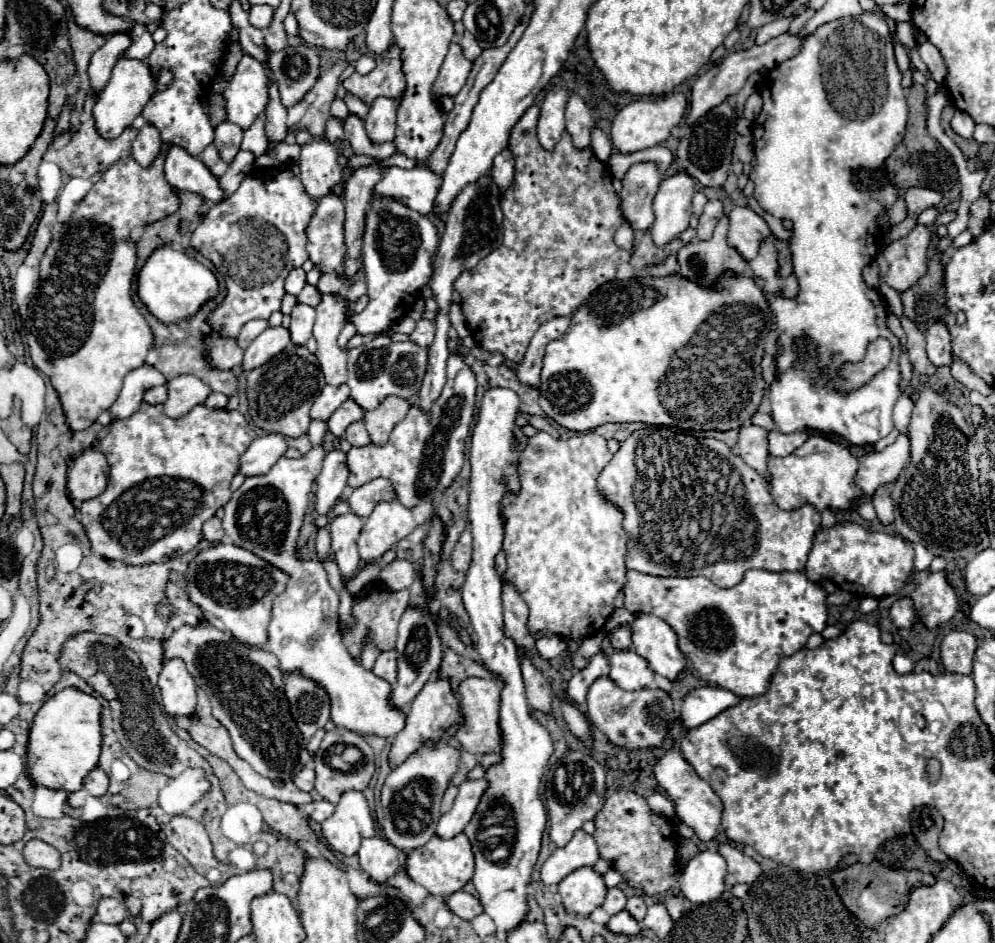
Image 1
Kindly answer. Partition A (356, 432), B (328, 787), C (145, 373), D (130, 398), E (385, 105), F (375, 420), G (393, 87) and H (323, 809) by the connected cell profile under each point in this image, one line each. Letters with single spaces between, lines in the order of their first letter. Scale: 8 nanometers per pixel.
A
B
C D
E
F
G
H

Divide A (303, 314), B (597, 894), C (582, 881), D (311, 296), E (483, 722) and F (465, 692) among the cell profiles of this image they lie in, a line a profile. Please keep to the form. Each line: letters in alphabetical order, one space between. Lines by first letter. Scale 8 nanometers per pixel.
A
B C
D
E F

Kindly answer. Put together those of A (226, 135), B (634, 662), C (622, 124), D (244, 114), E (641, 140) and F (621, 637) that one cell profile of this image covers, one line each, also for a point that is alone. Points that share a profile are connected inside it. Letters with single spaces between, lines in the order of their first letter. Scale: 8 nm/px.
A
B
C E
D
F

